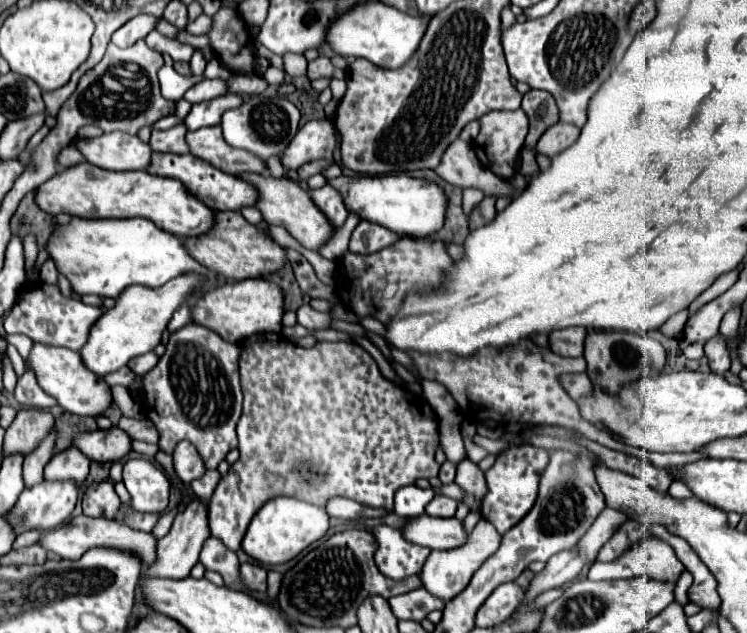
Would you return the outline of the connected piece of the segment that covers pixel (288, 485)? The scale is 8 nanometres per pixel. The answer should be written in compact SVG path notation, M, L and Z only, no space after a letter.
M257 333L253 337L247 337L245 341L239 343L241 347L241 357L239 357L239 373L241 373L241 389L245 395L243 401L243 415L237 423L237 437L239 437L239 459L231 465L225 477L221 477L213 497L209 499L209 527L211 535L221 539L231 551L237 551L241 547L241 539L247 531L247 525L251 523L253 515L273 497L295 497L301 501L309 501L313 505L325 507L329 499L333 497L347 497L355 499L361 505L369 507L385 507L393 509L393 495L397 489L405 485L413 485L417 479L425 477L437 477L437 461L435 461L435 451L437 451L437 441L439 441L439 431L437 431L437 417L431 405L421 397L411 393L409 389L395 385L389 379L383 379L375 359L361 349L355 343L331 343L331 341L319 341L317 345L305 349L301 345L295 345L287 341L281 333Z

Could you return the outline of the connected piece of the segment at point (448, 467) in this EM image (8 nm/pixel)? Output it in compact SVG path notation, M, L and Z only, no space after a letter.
M445 461L439 469L439 481L441 483L453 483L455 479L455 465L451 461Z

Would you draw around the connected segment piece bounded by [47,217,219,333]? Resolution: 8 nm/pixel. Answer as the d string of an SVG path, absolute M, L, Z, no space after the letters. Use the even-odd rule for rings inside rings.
M71 217L69 223L57 225L47 241L47 253L55 261L55 267L61 275L65 275L71 283L71 289L77 295L99 295L115 299L125 287L129 285L145 285L157 287L167 283L169 279L185 273L195 271L205 275L209 281L201 287L201 291L187 301L181 309L175 311L167 329L173 333L189 323L191 319L191 305L203 295L207 289L217 287L219 275L199 265L183 247L183 241L173 233L157 229L147 219L125 219L125 221L81 221L79 217Z

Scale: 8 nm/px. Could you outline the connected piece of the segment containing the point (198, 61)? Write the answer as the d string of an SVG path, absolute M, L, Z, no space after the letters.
M195 50L191 57L191 71L193 71L193 75L195 75L195 77L201 77L206 64L207 61L205 61L205 57L203 57L202 53Z

